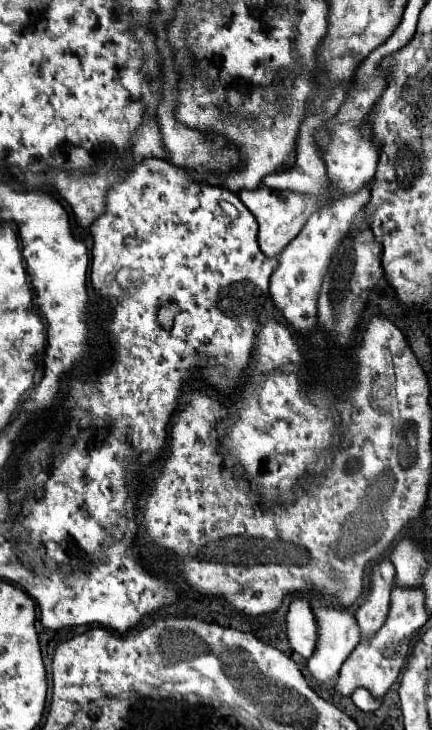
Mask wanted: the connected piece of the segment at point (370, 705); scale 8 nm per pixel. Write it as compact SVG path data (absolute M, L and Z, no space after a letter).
M356 688L354 694L352 694L352 700L354 700L354 704L356 704L360 710L364 710L364 712L374 712L374 710L378 710L380 704L382 704L382 700L374 698L366 688Z

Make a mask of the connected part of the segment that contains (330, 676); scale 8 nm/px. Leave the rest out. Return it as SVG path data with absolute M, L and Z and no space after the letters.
M312 600L312 610L314 614L318 614L318 634L322 634L322 642L318 642L318 650L314 652L314 658L308 660L308 672L318 684L324 686L324 690L334 692L334 682L340 674L344 660L354 652L354 648L360 642L360 630L358 630L356 618L348 610L328 608L318 600Z

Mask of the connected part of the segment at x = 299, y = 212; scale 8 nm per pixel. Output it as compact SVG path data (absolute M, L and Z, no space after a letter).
M260 186L258 190L242 190L242 194L238 198L256 216L258 226L260 226L258 244L260 244L260 250L266 252L266 256L270 256L270 258L276 258L286 248L286 244L294 236L298 236L298 232L306 224L304 220L310 216L310 210L314 210L314 206L318 206L318 202L314 202L314 198L306 198L304 194L278 192L278 190L270 190L266 186Z

